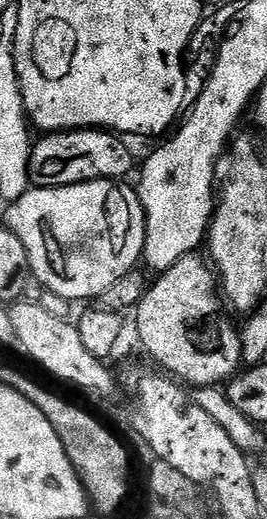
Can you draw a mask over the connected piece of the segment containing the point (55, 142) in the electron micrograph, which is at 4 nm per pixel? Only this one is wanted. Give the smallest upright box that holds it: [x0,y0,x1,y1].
[28,128,135,187]

